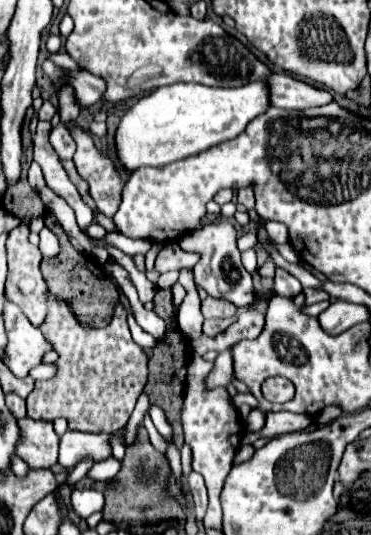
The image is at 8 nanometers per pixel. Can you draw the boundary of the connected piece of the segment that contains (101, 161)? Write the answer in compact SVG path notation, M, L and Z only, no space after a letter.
M81 126L69 128L73 140L77 142L77 152L73 156L77 172L83 180L89 182L89 194L95 200L101 214L107 218L115 216L123 192L123 184L127 182L121 176L119 166L107 158L101 150L97 150L93 136Z

